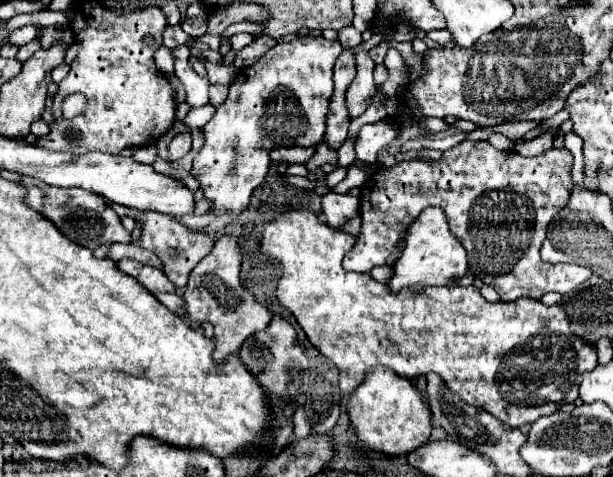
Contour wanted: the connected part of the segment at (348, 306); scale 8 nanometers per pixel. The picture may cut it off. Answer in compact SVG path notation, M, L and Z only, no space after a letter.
M299 208L285 210L269 222L259 238L261 254L279 260L283 270L275 290L279 304L295 316L309 342L339 368L343 394L351 394L363 382L365 370L379 364L411 380L435 372L465 404L483 408L513 428L533 424L537 418L557 412L563 402L575 402L579 398L581 374L597 366L597 352L569 330L563 308L543 306L531 298L491 304L475 286L425 288L423 292L403 288L395 294L387 284L373 280L369 274L363 276L343 270L341 260L353 248L355 240L355 236L319 222L313 212Z

